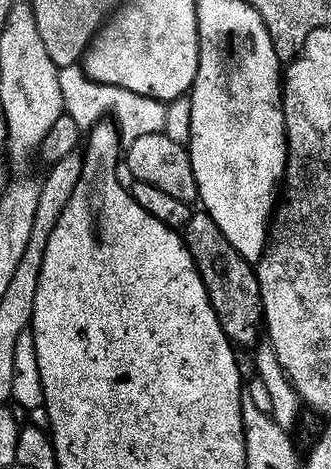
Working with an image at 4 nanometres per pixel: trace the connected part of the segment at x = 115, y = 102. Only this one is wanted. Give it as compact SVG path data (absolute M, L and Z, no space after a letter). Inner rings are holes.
M79 64L59 69L58 81L64 113L71 116L81 130L89 129L108 116L117 125L119 137L124 145L133 143L142 135L163 131L167 113L164 101L137 94L125 87L91 80L86 74L86 69Z

